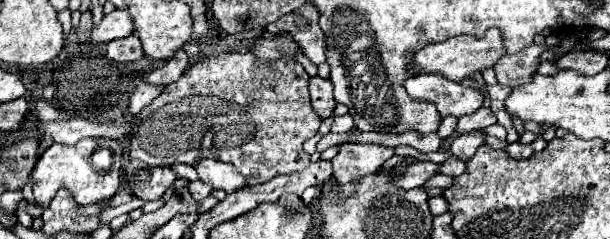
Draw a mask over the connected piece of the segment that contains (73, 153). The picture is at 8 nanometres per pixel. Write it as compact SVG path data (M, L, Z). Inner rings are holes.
M82 139L76 145L60 145L52 143L42 157L38 159L34 171L32 171L32 183L34 183L34 199L36 205L48 207L48 203L54 199L58 189L68 189L78 205L92 205L98 201L104 201L112 197L118 187L120 187L120 159L122 159L122 149L114 139ZM98 149L110 149L114 157L114 165L106 173L96 173L92 165L92 155Z

